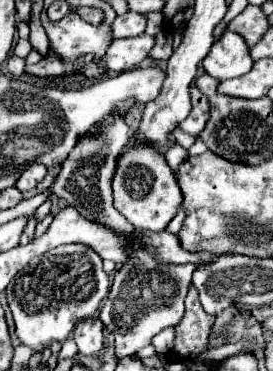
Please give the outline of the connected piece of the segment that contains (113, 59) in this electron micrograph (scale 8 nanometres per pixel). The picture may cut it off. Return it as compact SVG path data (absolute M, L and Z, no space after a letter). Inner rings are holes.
M138 35L138 37L130 37L130 39L114 39L104 57L104 67L114 73L136 69L150 55L154 43L156 41L150 35Z

